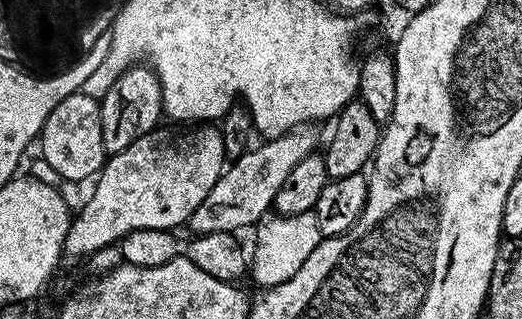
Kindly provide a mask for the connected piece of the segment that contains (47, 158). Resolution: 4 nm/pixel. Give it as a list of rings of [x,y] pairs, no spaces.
[[[73,91],[48,117],[42,126],[40,144],[42,159],[62,179],[78,183],[81,179],[93,180],[108,158],[102,132],[102,105],[82,91]]]

